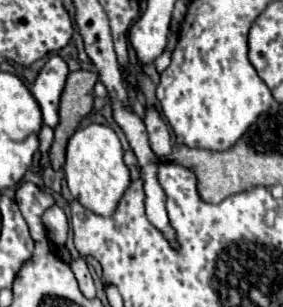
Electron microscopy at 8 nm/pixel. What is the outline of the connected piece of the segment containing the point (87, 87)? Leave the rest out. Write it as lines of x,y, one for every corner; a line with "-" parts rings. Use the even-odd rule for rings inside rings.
76,70
70,72
60,98
60,124
54,130
54,144
50,148
50,162
54,170
60,170
66,158
66,144
76,132
80,120
92,112
94,106
94,84
98,82
98,72

